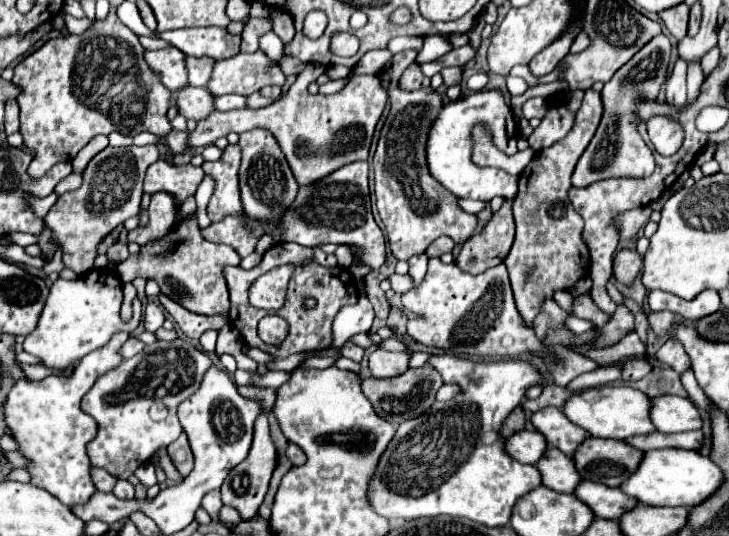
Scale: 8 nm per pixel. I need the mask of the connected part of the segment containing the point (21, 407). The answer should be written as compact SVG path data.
M115 333L109 343L81 359L71 377L45 377L41 381L17 381L5 401L5 421L13 431L15 441L21 445L21 453L31 459L31 485L47 489L63 505L83 503L95 493L95 485L89 477L89 457L85 445L97 435L97 423L93 417L79 409L83 395L97 381L97 375L109 371L123 361L117 355L119 347L129 339L129 333Z

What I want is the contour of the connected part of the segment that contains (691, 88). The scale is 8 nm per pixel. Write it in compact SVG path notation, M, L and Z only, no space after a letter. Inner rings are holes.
M689 63L689 67L687 67L687 99L689 101L697 99L697 91L701 89L703 79L705 79L705 75L701 71L701 65L699 63Z

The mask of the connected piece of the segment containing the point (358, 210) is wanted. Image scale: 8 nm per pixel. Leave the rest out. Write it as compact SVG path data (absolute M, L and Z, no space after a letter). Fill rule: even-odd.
M367 161L349 163L311 185L301 185L297 191L297 197L293 199L293 203L281 217L281 227L283 227L281 241L293 241L293 243L299 243L305 247L321 247L325 243L349 245L349 247L357 249L357 259L373 271L385 263L385 237L371 215L369 185L367 185Z

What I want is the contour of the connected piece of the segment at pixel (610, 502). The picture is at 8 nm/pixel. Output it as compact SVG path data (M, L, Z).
M579 481L573 493L599 519L617 519L625 513L625 509L633 509L637 505L637 501L629 499L619 487L611 489L593 481Z

